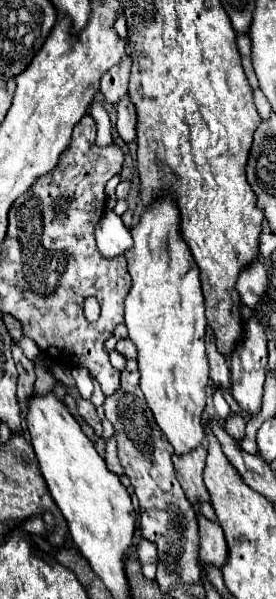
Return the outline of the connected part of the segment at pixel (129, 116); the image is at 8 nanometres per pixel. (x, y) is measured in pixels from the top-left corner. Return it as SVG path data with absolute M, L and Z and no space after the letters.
M124 95L118 103L116 103L116 111L118 111L118 121L116 121L116 131L118 135L130 143L136 139L136 109L130 101L128 95Z

